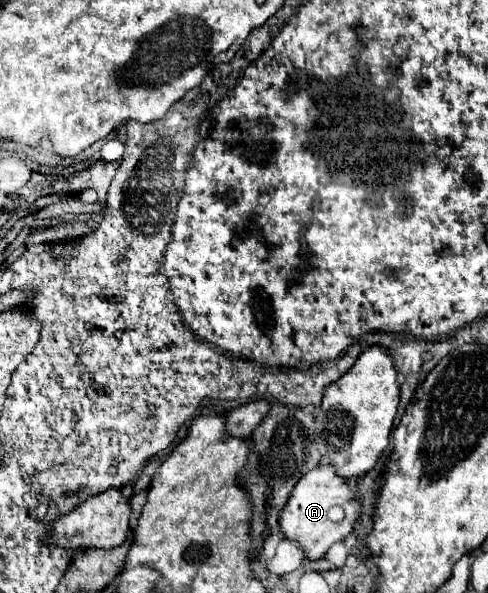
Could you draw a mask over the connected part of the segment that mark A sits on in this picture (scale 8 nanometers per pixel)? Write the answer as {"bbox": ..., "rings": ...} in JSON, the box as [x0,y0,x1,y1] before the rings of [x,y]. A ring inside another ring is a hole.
{"bbox":[279,465,361,559],"rings":[[[319,465],[303,475],[303,479],[299,479],[285,509],[279,515],[279,523],[283,535],[297,541],[309,559],[319,559],[335,541],[343,541],[353,531],[359,515],[361,499],[355,499],[355,493],[351,493],[347,479],[335,475],[335,467]]]}

